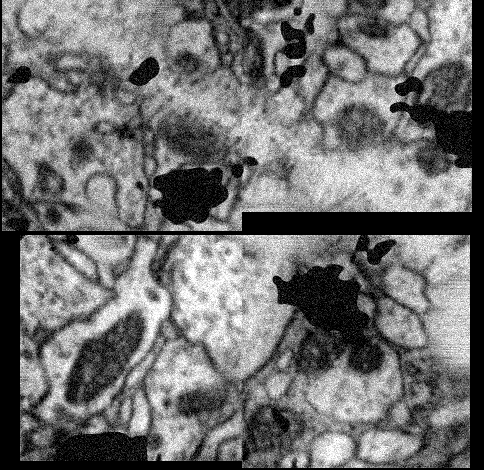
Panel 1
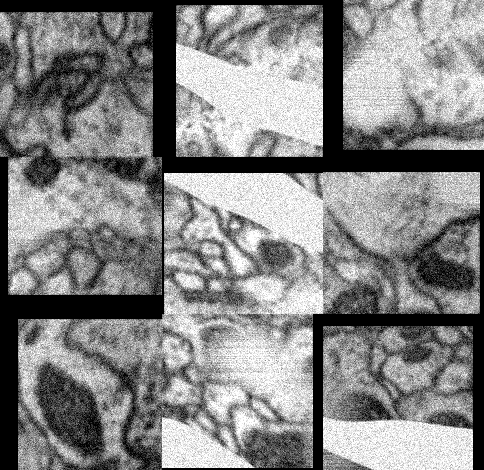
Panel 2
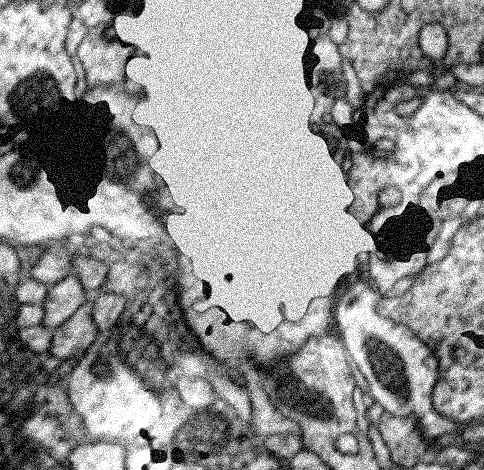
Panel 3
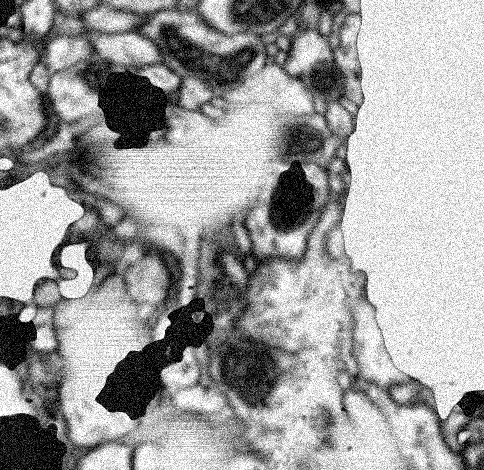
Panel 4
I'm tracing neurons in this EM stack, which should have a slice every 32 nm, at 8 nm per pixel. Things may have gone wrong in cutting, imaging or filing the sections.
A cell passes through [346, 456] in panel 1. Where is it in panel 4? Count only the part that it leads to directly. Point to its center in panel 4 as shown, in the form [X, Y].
[150, 464]

